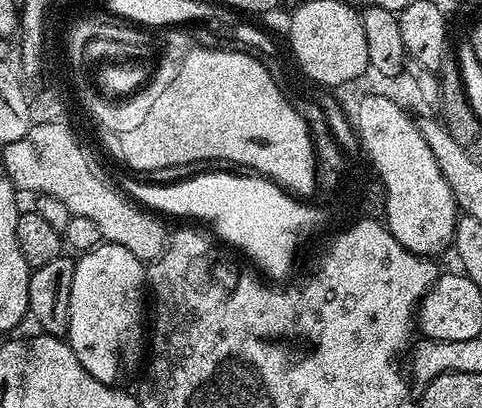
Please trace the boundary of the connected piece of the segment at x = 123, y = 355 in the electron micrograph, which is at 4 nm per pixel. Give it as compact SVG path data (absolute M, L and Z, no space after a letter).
M101 241L93 250L79 255L75 264L66 341L74 356L78 356L82 368L86 368L94 380L102 380L107 386L123 387L128 384L124 382L141 373L146 358L145 263L126 248Z

